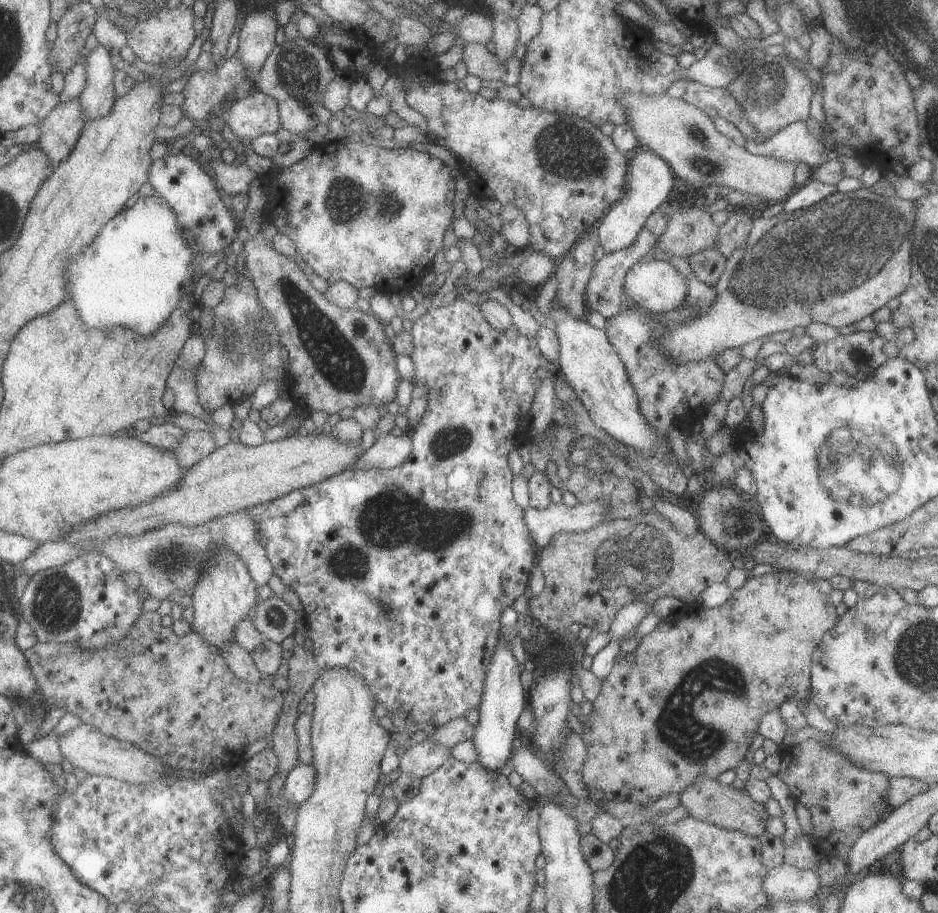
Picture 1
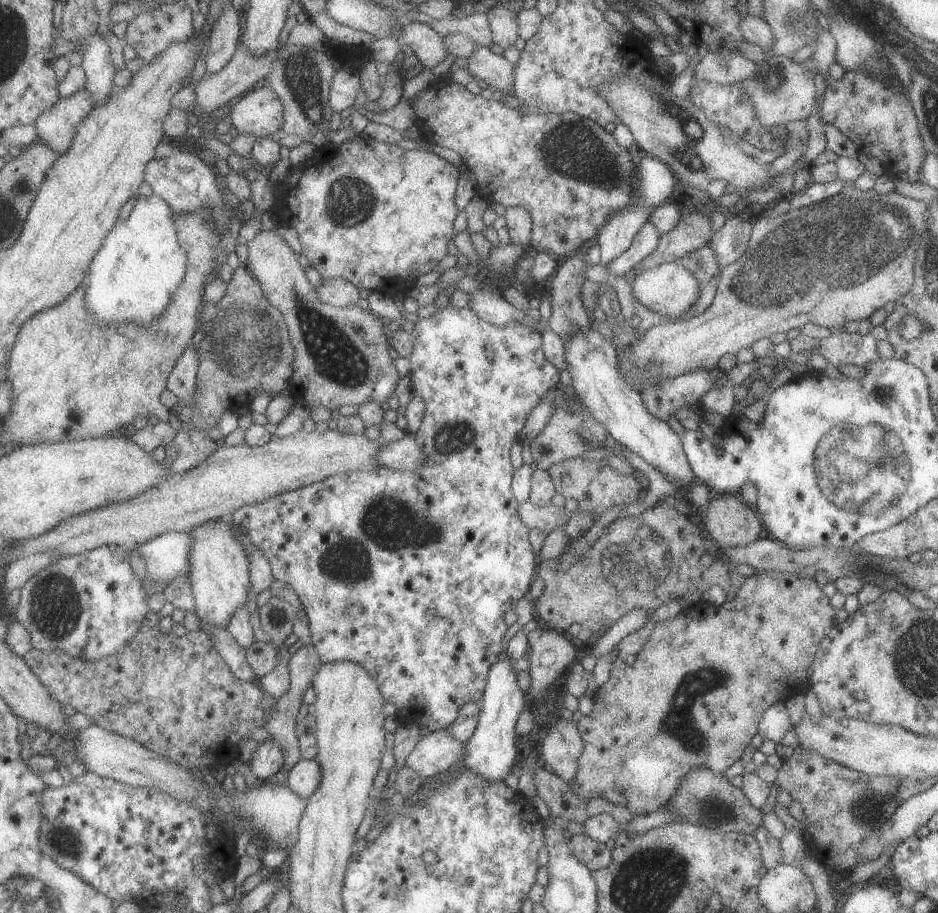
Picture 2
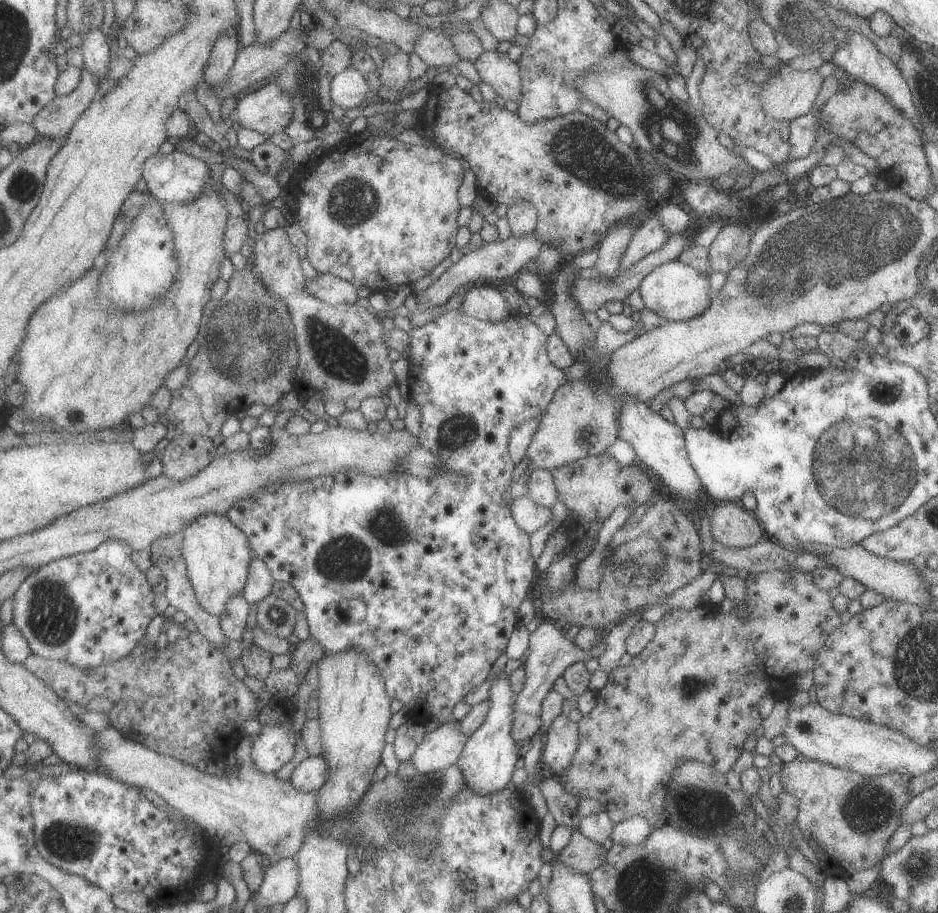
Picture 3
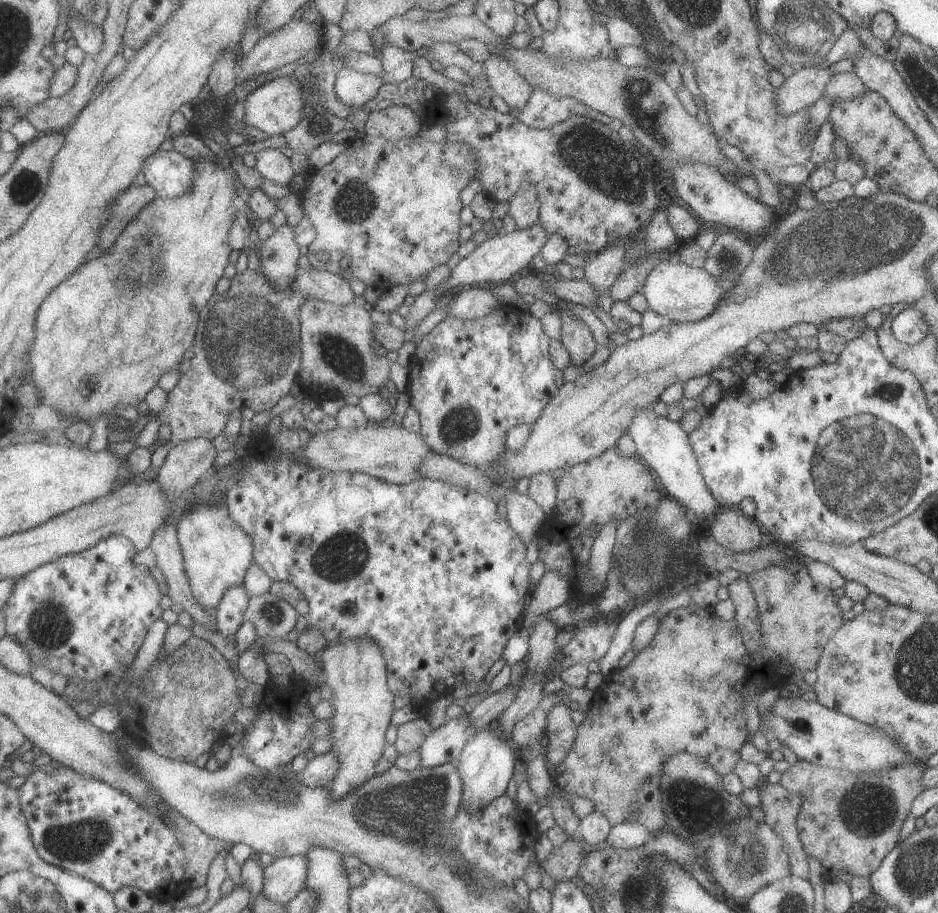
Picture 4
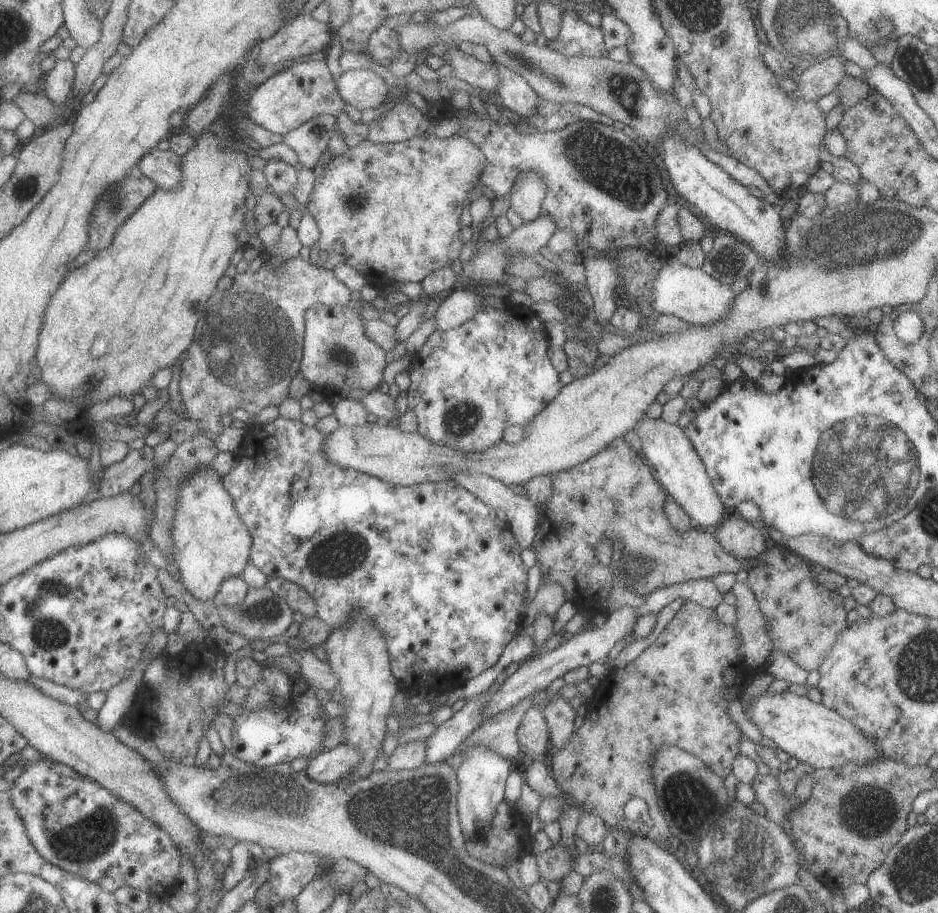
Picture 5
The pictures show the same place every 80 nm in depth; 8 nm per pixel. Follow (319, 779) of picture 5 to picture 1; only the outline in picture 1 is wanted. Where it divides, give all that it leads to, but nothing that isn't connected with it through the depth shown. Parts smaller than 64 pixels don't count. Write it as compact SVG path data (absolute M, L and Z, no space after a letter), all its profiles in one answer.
M297 763L287 773L283 798L299 806L313 792L315 783L315 769L311 764Z

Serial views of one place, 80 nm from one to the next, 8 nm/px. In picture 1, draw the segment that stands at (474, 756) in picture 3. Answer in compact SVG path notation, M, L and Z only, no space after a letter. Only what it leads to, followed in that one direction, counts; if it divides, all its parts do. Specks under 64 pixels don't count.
M500 640L493 651L491 662L486 668L482 699L478 706L478 721L471 738L476 761L485 769L497 773L503 764L509 762L511 742L515 736L518 716L526 707L525 690L519 679L521 665L510 651L510 642L503 644Z

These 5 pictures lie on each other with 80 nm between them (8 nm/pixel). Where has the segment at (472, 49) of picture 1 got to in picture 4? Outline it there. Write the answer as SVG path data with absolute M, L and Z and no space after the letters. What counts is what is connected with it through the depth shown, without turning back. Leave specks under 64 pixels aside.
M499 53L490 54L482 64L485 80L511 109L521 110L532 93L532 86Z

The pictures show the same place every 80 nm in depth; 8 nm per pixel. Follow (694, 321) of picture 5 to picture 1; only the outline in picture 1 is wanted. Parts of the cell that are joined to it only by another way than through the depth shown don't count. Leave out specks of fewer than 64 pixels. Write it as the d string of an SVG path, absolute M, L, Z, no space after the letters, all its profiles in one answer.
M651 259L637 261L624 276L624 292L639 308L651 313L680 309L686 297L685 277L669 262Z

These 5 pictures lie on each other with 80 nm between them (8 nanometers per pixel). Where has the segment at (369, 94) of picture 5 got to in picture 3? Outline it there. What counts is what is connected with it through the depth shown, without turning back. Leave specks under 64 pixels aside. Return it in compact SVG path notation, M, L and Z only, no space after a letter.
M349 66L330 80L330 100L344 109L361 107L369 92L365 76Z

